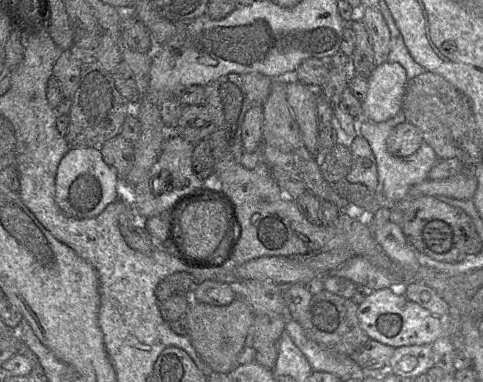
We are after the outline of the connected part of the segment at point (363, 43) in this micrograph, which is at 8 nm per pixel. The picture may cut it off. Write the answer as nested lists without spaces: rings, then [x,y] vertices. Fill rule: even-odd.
[[[361,19],[346,23],[355,35],[355,48],[350,57],[350,74],[368,80],[374,68],[374,52],[366,27]]]

